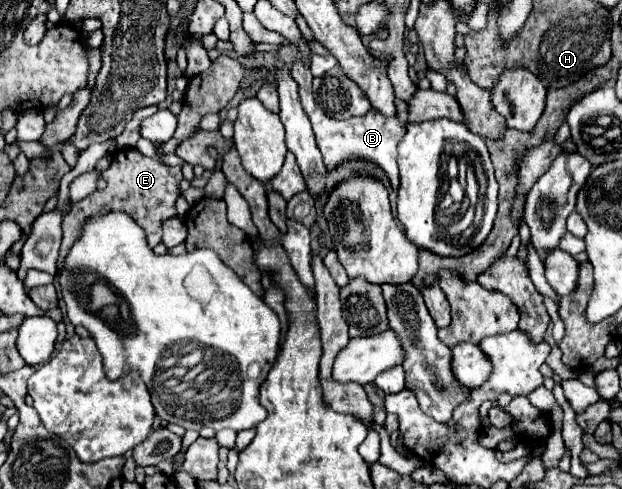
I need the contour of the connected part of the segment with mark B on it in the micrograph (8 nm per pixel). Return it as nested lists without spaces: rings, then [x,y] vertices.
[[[296,58],[294,64],[292,64],[292,78],[298,84],[300,104],[302,104],[302,110],[308,114],[308,118],[312,122],[316,144],[318,144],[318,148],[322,152],[326,170],[334,170],[346,160],[368,160],[368,162],[374,162],[378,168],[382,168],[386,172],[392,188],[396,190],[398,184],[400,184],[398,166],[396,166],[396,146],[398,146],[400,138],[404,136],[404,126],[396,118],[386,118],[376,108],[372,108],[366,116],[352,118],[352,120],[330,118],[314,102],[314,96],[312,96],[312,72],[310,72],[310,66],[306,62],[302,62],[300,58]]]

